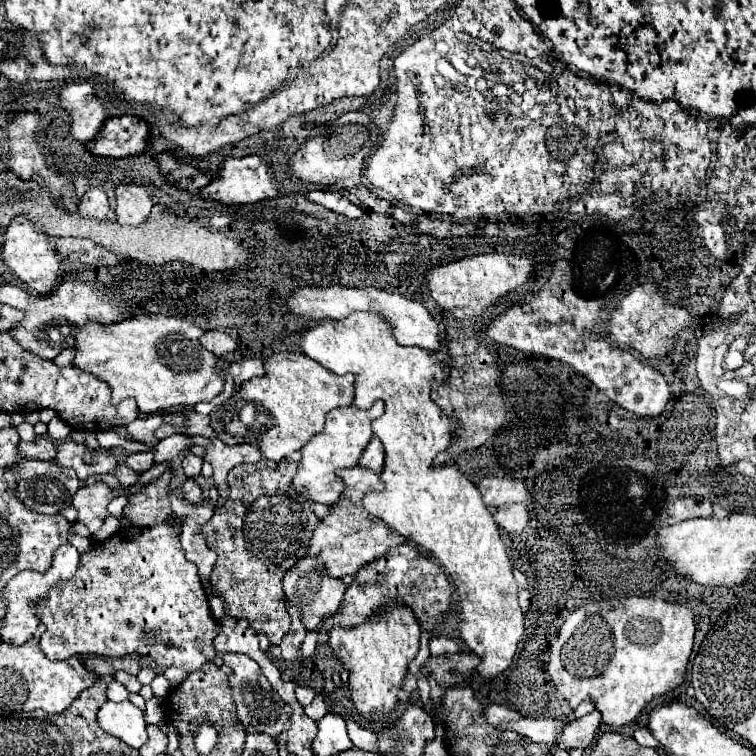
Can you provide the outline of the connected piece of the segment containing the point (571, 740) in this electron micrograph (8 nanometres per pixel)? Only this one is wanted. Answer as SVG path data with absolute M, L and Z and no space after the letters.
M594 710L592 714L574 720L570 724L564 724L556 738L556 748L560 750L572 750L572 748L588 748L596 736L596 730L600 726L600 714Z

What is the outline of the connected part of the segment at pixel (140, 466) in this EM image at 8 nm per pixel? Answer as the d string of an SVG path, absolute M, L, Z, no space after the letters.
M138 452L138 454L130 454L126 458L126 466L132 468L136 474L142 474L146 470L150 470L154 466L154 454L152 452Z

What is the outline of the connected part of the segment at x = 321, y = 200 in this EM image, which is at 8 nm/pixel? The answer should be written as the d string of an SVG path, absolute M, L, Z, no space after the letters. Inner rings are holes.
M314 190L314 192L308 192L308 200L332 210L332 212L338 212L338 214L344 214L348 218L360 218L362 216L362 210L358 206L354 206L352 202L348 202L342 194L338 192L322 192L322 190Z

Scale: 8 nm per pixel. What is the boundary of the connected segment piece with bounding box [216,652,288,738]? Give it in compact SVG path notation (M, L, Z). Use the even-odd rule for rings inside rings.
M216 652L224 664L232 670L230 674L230 688L232 688L232 698L236 702L236 710L238 710L238 718L240 722L244 724L244 728L250 732L250 730L258 730L258 732L264 732L268 736L278 736L282 730L284 730L284 724L288 722L288 714L284 710L284 702L282 698L278 696L278 692L270 686L270 682L266 680L266 676L262 674L260 666L244 656L244 654L232 654L232 652Z

